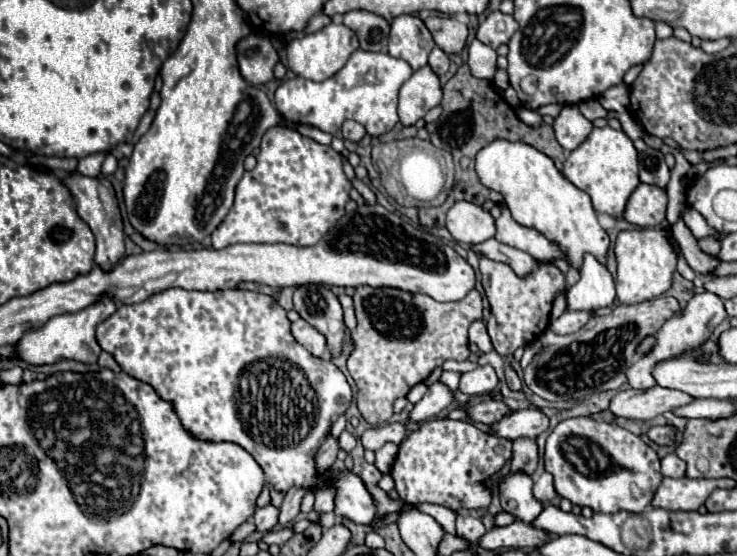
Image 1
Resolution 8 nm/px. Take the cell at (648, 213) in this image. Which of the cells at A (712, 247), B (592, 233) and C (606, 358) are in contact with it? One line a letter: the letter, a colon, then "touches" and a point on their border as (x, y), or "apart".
A: apart
B: apart
C: apart

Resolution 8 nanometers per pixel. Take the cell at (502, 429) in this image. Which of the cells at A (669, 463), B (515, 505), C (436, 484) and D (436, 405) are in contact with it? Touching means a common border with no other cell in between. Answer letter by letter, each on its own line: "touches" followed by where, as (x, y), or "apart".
A: apart
B: apart
C: touches (500, 436)
D: apart

